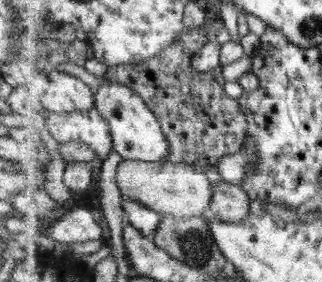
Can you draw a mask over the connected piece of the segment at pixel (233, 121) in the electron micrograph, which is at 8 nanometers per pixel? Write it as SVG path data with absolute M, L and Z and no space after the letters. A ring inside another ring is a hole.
M181 43L166 48L162 53L138 64L114 66L107 69L106 78L132 87L154 111L161 122L166 139L170 141L170 156L161 162L192 164L198 169L217 166L220 158L242 150L249 129L249 119L242 110L239 99L232 99L224 92L224 64L209 72L196 72L188 64L192 58L178 54ZM174 52L178 54L174 64ZM192 76L192 88L190 88Z

